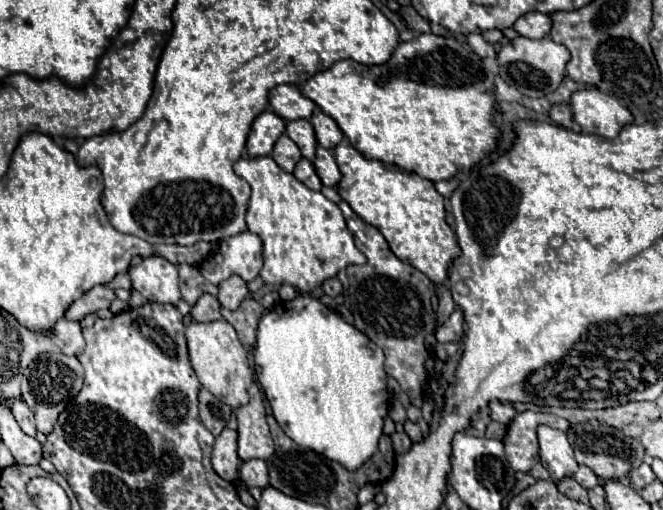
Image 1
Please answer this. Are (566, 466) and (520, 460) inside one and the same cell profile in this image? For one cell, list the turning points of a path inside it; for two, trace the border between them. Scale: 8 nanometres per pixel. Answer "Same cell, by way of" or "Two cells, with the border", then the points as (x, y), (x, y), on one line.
Two cells, with the border (540, 463), (539, 439), (537, 436), (537, 429), (539, 429), (542, 425), (545, 425), (550, 426), (551, 428), (562, 430), (566, 433)

